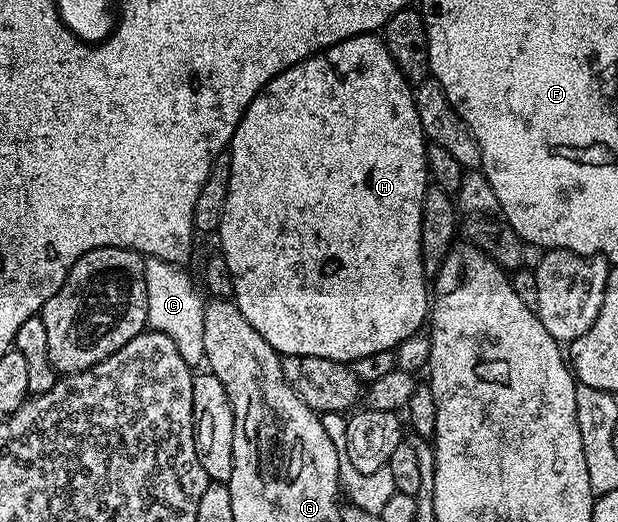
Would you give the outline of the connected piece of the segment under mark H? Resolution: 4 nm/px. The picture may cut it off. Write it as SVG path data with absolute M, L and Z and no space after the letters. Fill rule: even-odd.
M379 35L351 36L275 76L242 114L232 135L230 151L230 190L218 229L218 248L233 278L234 303L274 351L281 357L313 356L351 362L366 354L393 351L399 341L421 331L420 323L430 316L430 284L422 266L420 225L422 198L430 187L428 144L418 118L413 85L400 73Z

